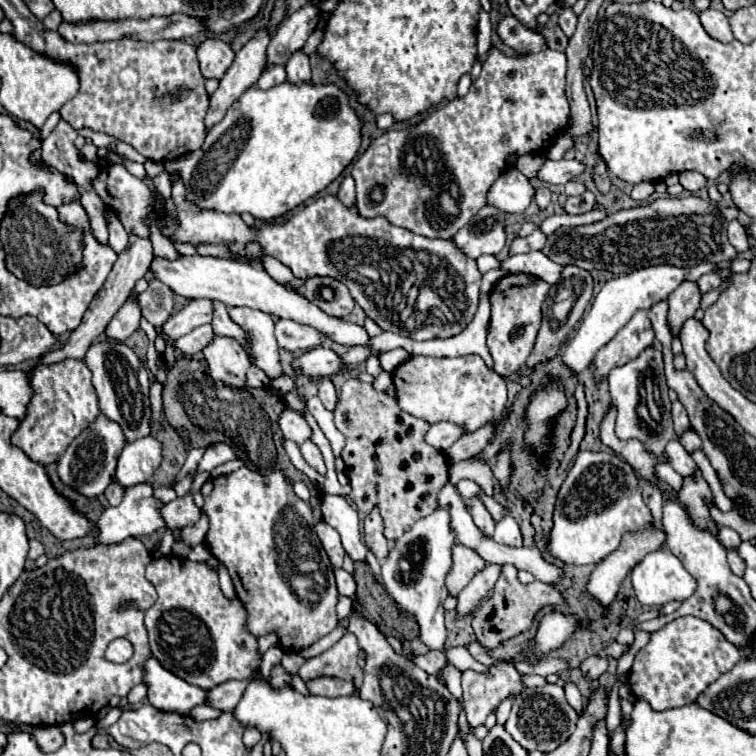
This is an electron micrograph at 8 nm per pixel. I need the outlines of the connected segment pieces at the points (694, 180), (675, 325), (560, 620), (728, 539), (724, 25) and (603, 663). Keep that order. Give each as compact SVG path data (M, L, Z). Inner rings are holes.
M687 170L683 174L679 174L679 182L685 190L689 192L697 192L701 190L705 184L707 184L707 178L703 178L699 172L693 172L693 170Z
M685 280L675 292L669 294L669 324L673 336L679 334L679 328L687 318L695 316L699 304L701 304L701 292L697 282Z
M563 612L547 614L535 632L535 652L549 652L559 648L565 638L575 630L575 618Z
M719 528L719 542L721 542L727 550L733 550L733 548L737 548L737 546L741 544L741 538L739 538L739 534L737 534L735 530L731 530L731 528Z
M707 8L707 10L699 12L699 18L701 18L705 32L711 38L715 38L719 42L731 42L733 40L733 32L731 32L729 18L725 12L719 12L715 8Z
M589 656L587 660L583 660L581 670L583 670L583 674L585 674L589 680L595 680L595 678L599 678L599 676L607 670L607 666L609 666L609 660L607 660L607 658Z

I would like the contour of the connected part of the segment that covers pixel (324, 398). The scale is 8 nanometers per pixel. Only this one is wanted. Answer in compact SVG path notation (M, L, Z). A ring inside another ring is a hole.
M325 376L325 378L321 380L321 384L319 384L319 394L317 394L317 396L321 398L321 402L323 402L323 406L325 406L327 410L335 410L335 406L337 406L337 392L335 392L335 386L333 386L333 382L331 382L329 376Z

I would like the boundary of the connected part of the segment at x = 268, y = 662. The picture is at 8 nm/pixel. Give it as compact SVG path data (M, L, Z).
M275 644L275 646L271 646L271 648L263 654L263 662L261 662L259 672L261 672L265 678L269 678L271 668L273 668L275 664L279 664L279 662L281 662L281 656L283 656L283 650L281 650L277 644Z

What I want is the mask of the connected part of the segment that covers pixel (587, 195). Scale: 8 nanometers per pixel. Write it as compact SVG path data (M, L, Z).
M585 190L585 192L579 194L579 196L569 196L569 198L567 198L567 202L565 202L565 212L577 216L577 214L587 214L587 212L591 212L595 206L597 206L595 194L593 194L591 190Z

